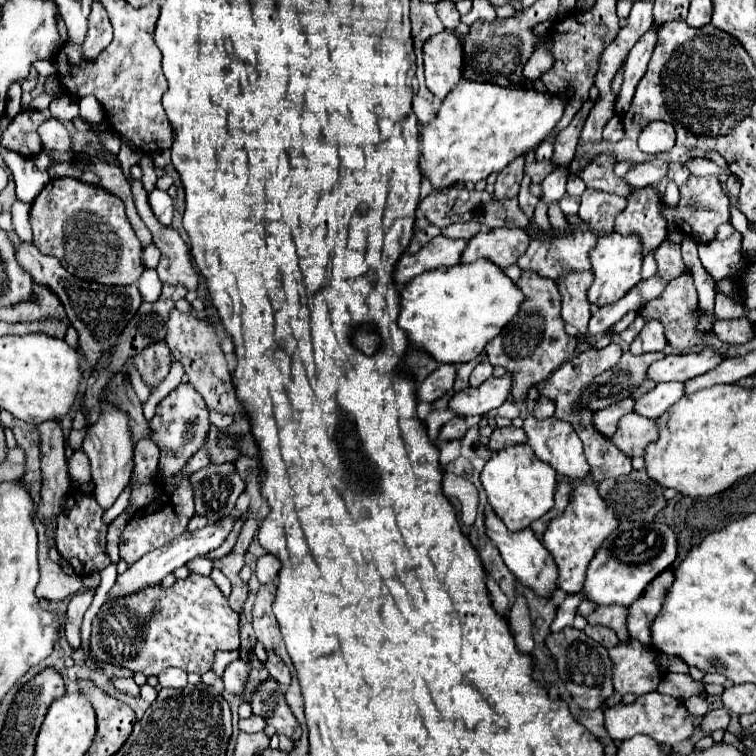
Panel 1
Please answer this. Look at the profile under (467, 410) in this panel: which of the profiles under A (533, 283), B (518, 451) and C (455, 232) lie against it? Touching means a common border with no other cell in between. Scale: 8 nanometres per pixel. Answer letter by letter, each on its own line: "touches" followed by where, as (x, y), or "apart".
A: touches (511, 378)
B: apart
C: apart

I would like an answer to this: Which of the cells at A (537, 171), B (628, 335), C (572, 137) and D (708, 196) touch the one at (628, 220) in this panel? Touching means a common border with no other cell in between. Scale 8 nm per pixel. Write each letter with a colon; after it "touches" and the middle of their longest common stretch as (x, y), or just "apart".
A: apart
B: apart
C: apart
D: touches (661, 212)

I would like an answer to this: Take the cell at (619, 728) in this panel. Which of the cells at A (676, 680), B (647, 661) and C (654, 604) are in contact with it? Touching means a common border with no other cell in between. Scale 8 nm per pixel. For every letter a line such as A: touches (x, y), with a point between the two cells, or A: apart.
A: touches (670, 695)
B: touches (646, 694)
C: apart

